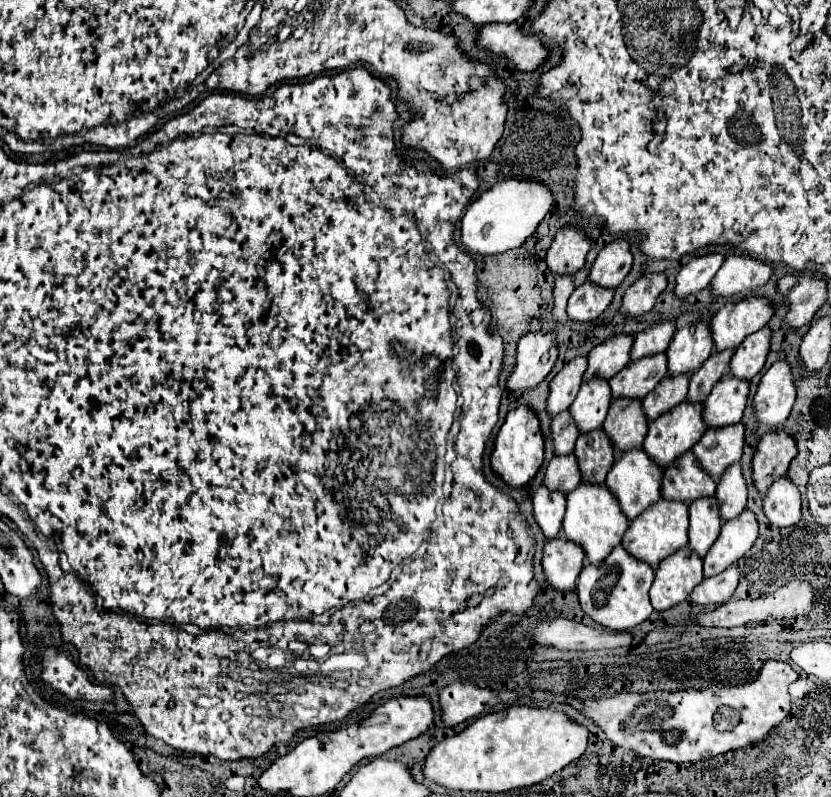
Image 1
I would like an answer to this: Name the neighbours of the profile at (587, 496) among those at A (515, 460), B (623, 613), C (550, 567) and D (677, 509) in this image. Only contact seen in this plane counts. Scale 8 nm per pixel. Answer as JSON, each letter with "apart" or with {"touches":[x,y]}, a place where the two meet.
{"A":"apart","B":{"touches":[605,557]},"C":{"touches":[575,544]},"D":{"touches":[624,532]}}

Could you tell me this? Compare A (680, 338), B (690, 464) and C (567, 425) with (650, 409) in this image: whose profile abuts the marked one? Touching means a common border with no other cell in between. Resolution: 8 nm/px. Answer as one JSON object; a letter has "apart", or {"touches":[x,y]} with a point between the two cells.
{"A":{"touches":[677,376]},"B":"apart","C":"apart"}

